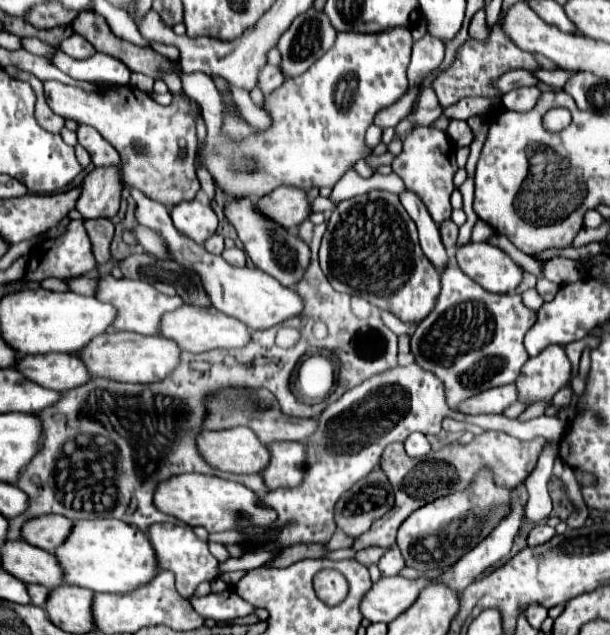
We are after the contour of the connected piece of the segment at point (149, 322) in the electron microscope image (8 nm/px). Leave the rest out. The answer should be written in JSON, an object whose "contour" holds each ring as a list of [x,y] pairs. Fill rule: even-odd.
{"contour":[[[110,274],[96,278],[96,294],[94,298],[100,298],[100,302],[108,302],[116,308],[116,322],[112,326],[116,330],[128,330],[138,334],[158,334],[160,318],[164,312],[176,310],[182,306],[182,300],[178,296],[166,296],[154,290],[152,284],[142,280],[130,280],[130,278],[114,278]]]}

